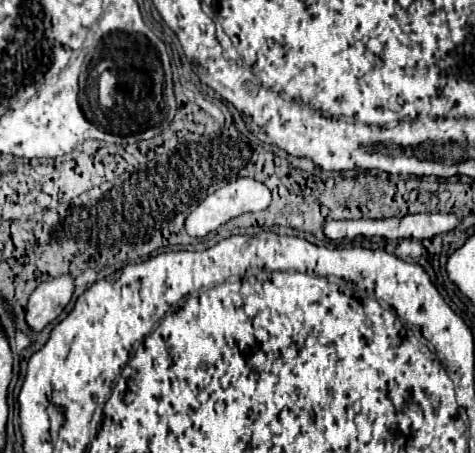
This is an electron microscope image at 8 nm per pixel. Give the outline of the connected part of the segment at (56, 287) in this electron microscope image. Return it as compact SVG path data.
M62 275L58 279L40 283L28 299L26 323L32 331L40 333L50 321L54 321L68 305L74 291L74 279Z

